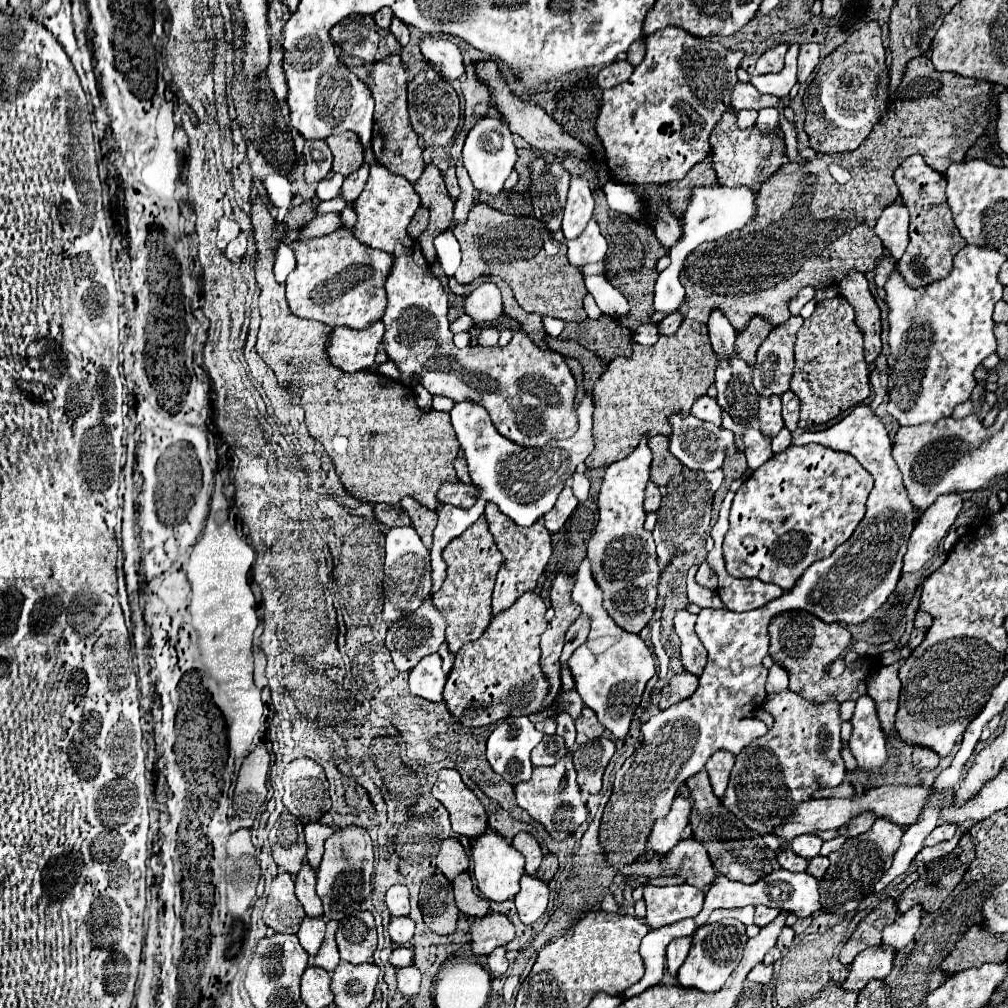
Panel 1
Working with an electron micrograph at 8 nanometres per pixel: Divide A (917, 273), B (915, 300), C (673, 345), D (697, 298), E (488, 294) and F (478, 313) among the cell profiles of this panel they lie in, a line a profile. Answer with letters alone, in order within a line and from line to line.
A
B
C
D
E F

